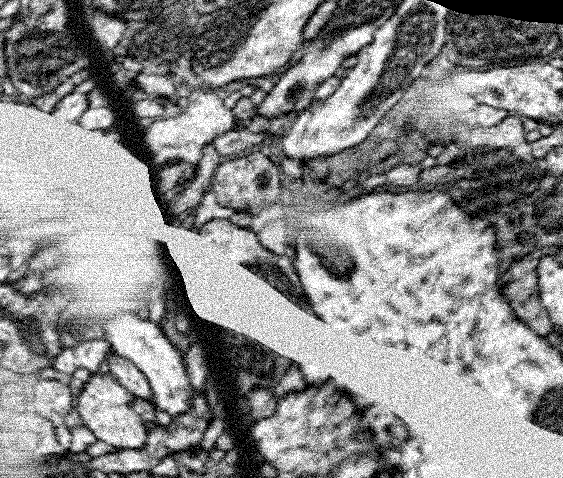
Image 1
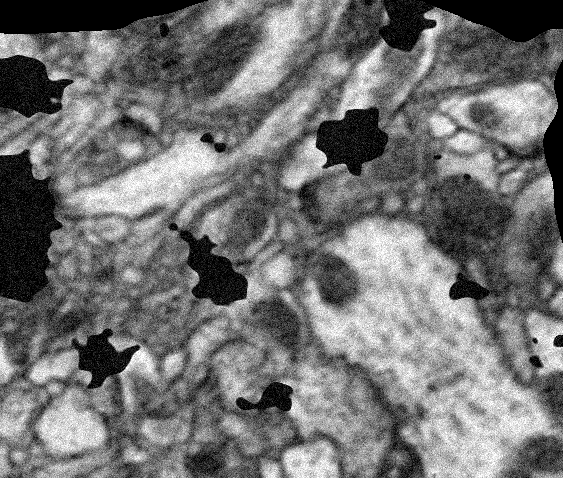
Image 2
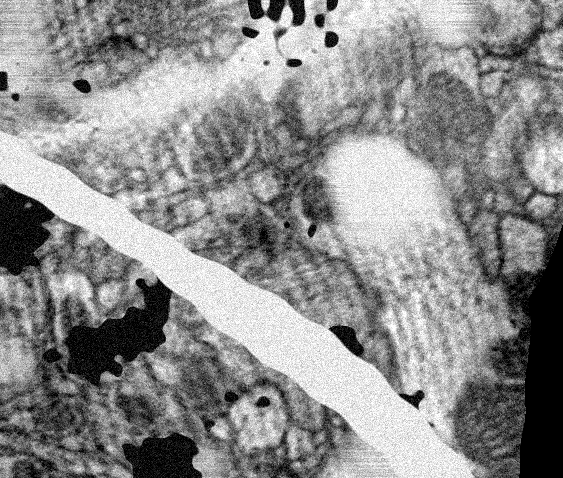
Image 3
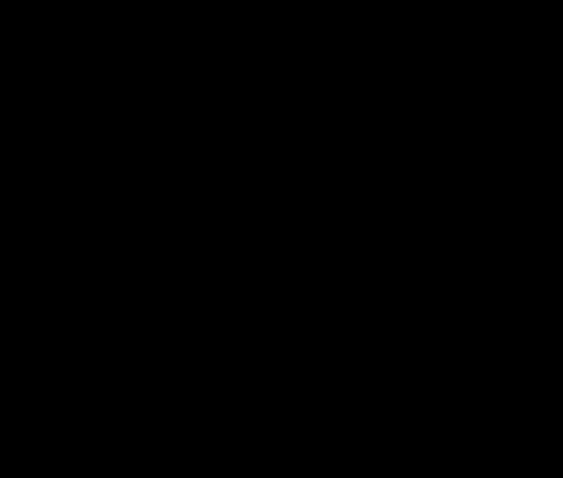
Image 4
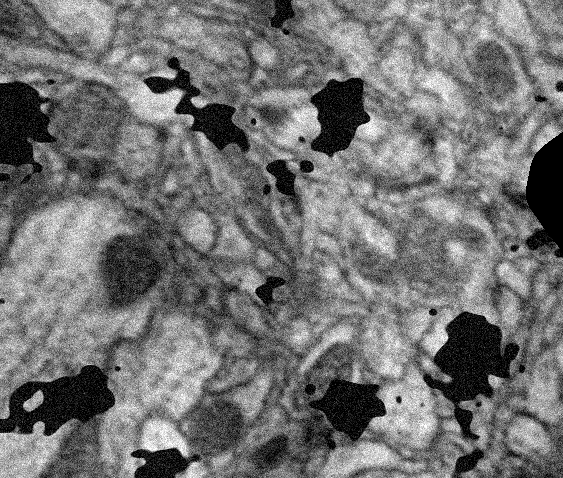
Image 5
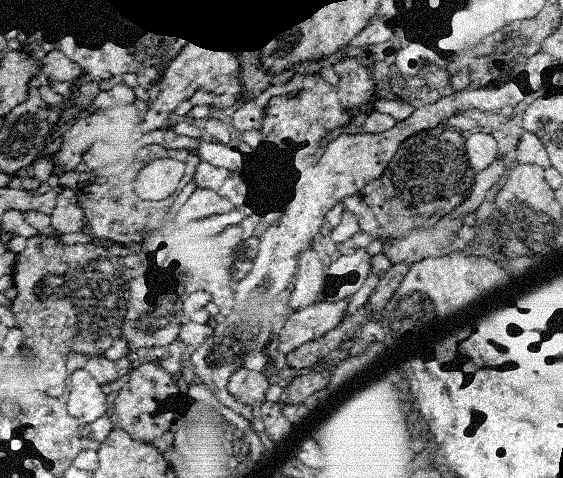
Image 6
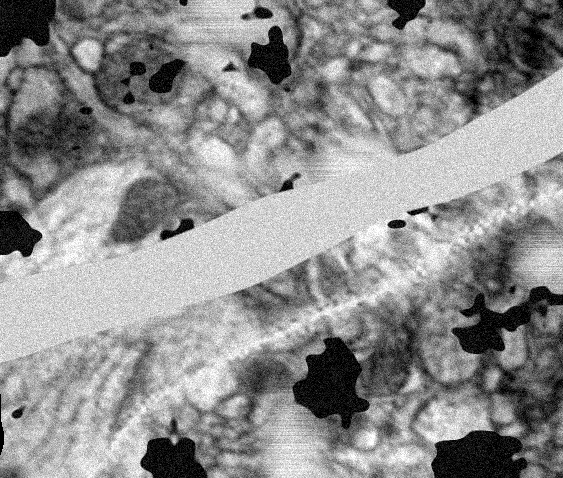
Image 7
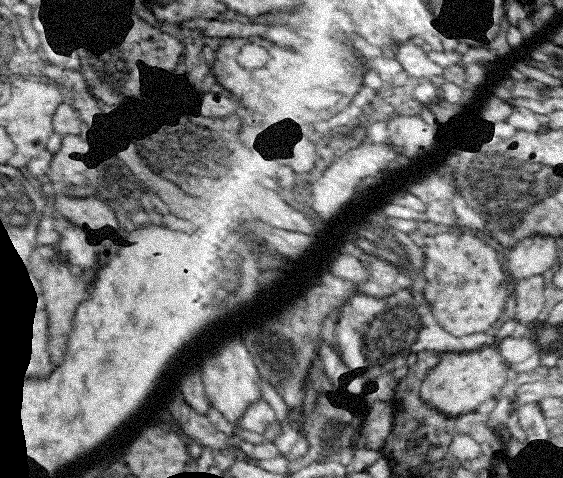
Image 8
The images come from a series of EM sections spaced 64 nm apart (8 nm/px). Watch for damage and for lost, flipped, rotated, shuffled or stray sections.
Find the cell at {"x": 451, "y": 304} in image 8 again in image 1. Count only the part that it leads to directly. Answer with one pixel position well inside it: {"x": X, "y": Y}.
{"x": 145, "y": 411}

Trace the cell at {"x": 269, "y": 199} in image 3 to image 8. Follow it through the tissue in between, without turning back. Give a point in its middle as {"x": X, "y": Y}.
{"x": 265, "y": 203}

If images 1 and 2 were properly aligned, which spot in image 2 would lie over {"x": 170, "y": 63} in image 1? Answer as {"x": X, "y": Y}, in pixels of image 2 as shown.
{"x": 160, "y": 93}

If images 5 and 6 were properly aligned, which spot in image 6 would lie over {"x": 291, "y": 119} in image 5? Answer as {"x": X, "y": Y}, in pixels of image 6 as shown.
{"x": 226, "y": 179}

